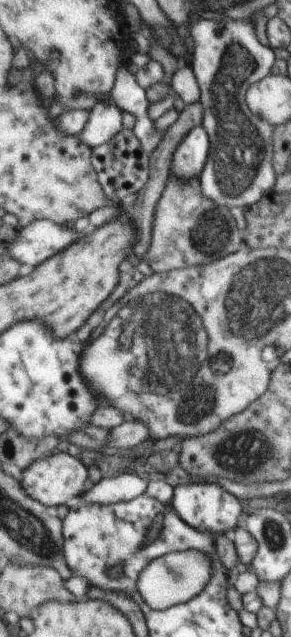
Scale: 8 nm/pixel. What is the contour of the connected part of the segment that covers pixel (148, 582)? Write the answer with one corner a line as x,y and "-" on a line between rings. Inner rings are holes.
184,550
181,552
172,552
153,559
149,565
139,575
137,590
143,597
143,600
153,610
165,610
173,605
187,603
199,595
207,581
213,575
213,563
211,557
197,550

